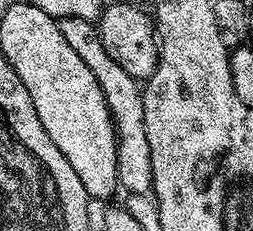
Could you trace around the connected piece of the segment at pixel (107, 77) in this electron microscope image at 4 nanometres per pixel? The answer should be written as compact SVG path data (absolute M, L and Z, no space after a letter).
M61 19L58 21L64 39L72 46L72 51L88 63L88 71L96 75L100 87L106 96L110 108L110 118L118 135L116 147L116 173L119 186L130 193L149 194L154 187L152 175L152 155L148 151L148 131L144 131L144 99L143 86L139 78L133 77L112 57L108 55L108 47L100 39L95 22L84 19Z

